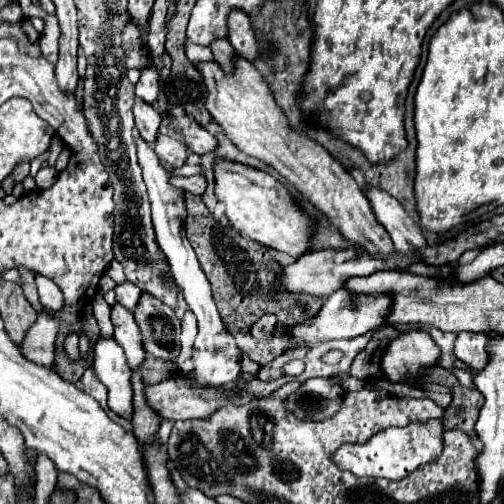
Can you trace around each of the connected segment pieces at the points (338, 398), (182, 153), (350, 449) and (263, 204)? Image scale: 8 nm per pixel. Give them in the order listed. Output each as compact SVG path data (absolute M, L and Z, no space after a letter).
M308 378L284 400L284 408L300 420L326 420L342 408L344 388L328 378Z
M158 134L158 140L154 142L154 150L170 166L182 166L186 160L186 154L188 154L188 148L182 146L182 142L178 138L166 136L166 134Z
M442 418L426 420L426 422L410 422L404 428L386 428L374 434L368 442L362 444L342 444L332 456L338 468L352 472L354 476L376 476L386 480L402 480L424 464L434 462L442 454L442 434L444 422Z
M226 158L214 160L214 182L216 198L226 206L226 216L234 230L242 236L256 240L264 246L282 250L292 258L302 256L310 248L310 218L296 206L286 186L282 186L268 172L256 170L252 166L232 162Z

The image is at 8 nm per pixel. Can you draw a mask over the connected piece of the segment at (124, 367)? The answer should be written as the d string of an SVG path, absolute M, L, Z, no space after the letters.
M100 338L94 346L94 372L98 380L108 388L108 406L124 418L132 418L132 386L130 386L130 366L126 364L120 344L114 344L114 338Z

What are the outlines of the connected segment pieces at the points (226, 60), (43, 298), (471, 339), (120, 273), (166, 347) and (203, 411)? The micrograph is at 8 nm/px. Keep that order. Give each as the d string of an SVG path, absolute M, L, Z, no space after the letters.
M218 38L214 40L214 44L210 44L214 60L222 66L224 72L232 70L232 56L234 56L234 48L230 46L230 42L226 38Z
M34 274L34 280L36 280L36 286L38 286L38 296L40 296L40 302L44 308L50 308L50 310L58 310L62 308L62 302L64 302L64 296L60 292L60 288L46 276L42 274Z
M462 332L458 334L454 354L474 370L482 370L488 364L488 344L492 342L492 336L482 332Z
M113 259L106 270L106 274L111 277L116 284L122 283L124 280L126 280L123 267L120 264L120 262L116 259Z
M142 292L138 308L134 308L134 318L142 332L144 350L150 356L174 360L180 354L180 320L170 306Z
M164 380L144 388L146 402L162 418L170 420L188 420L188 418L208 418L216 406L208 400L202 400L198 394L178 384L176 380Z

